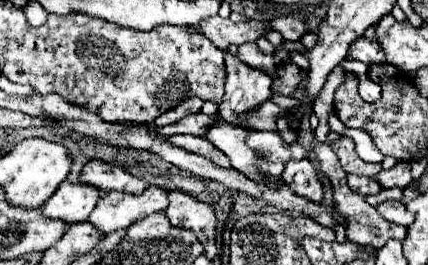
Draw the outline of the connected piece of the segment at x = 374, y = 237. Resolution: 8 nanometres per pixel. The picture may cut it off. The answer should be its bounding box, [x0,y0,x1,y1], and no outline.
[315,143,407,249]

